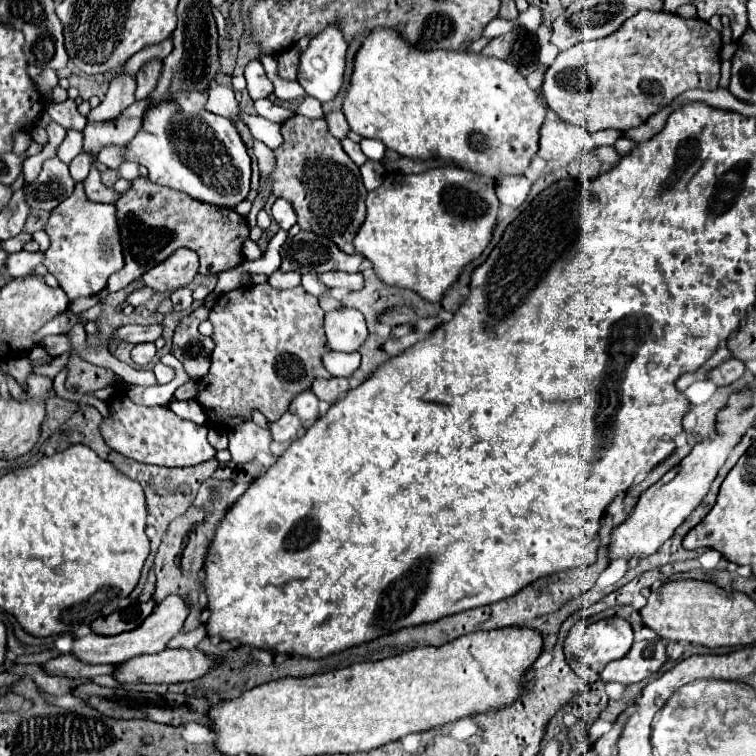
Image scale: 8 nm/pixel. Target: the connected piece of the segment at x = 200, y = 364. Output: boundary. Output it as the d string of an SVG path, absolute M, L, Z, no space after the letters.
M199 306L197 310L193 310L189 316L185 316L177 328L175 328L175 336L173 336L173 350L171 354L175 354L177 360L183 362L187 374L193 380L199 380L207 374L209 370L209 356L211 356L211 344L213 340L199 334L199 324L209 316L209 308L207 306Z

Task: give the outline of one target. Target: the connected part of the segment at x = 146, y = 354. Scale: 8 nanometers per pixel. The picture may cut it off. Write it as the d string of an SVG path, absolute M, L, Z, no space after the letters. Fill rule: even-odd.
M137 344L133 350L131 350L131 360L137 364L137 366L145 366L149 364L153 358L155 358L155 344Z

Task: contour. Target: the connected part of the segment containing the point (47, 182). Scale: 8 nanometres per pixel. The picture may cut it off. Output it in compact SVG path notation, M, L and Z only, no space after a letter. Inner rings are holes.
M51 158L43 162L39 178L33 184L27 184L23 190L31 208L51 212L73 192L73 186L75 182L67 164L63 164L59 158Z

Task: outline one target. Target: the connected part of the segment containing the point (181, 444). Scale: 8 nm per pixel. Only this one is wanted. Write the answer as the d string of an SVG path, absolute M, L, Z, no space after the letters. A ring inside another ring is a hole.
M119 390L111 400L113 422L103 422L101 432L105 442L119 454L143 464L183 468L197 466L215 456L215 448L207 442L207 428L195 422L183 420L167 406L139 406L127 400L125 390Z

